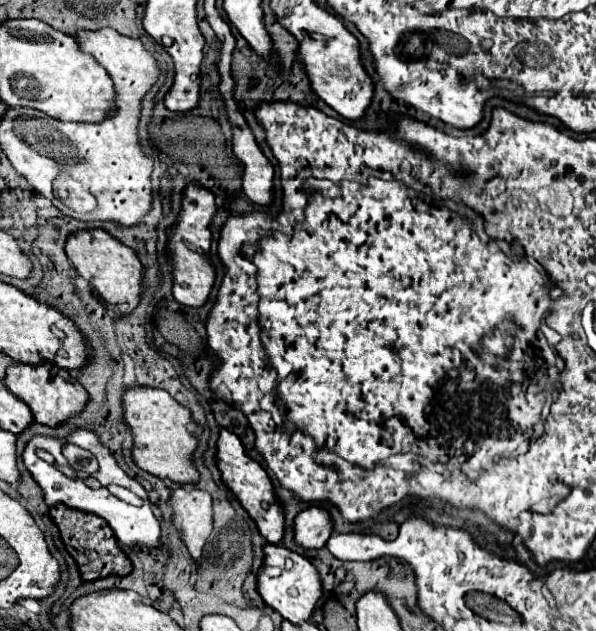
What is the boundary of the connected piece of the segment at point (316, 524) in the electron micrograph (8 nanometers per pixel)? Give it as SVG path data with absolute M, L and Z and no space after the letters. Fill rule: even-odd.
M309 507L295 517L295 541L305 549L321 549L333 533L333 519L323 507Z

